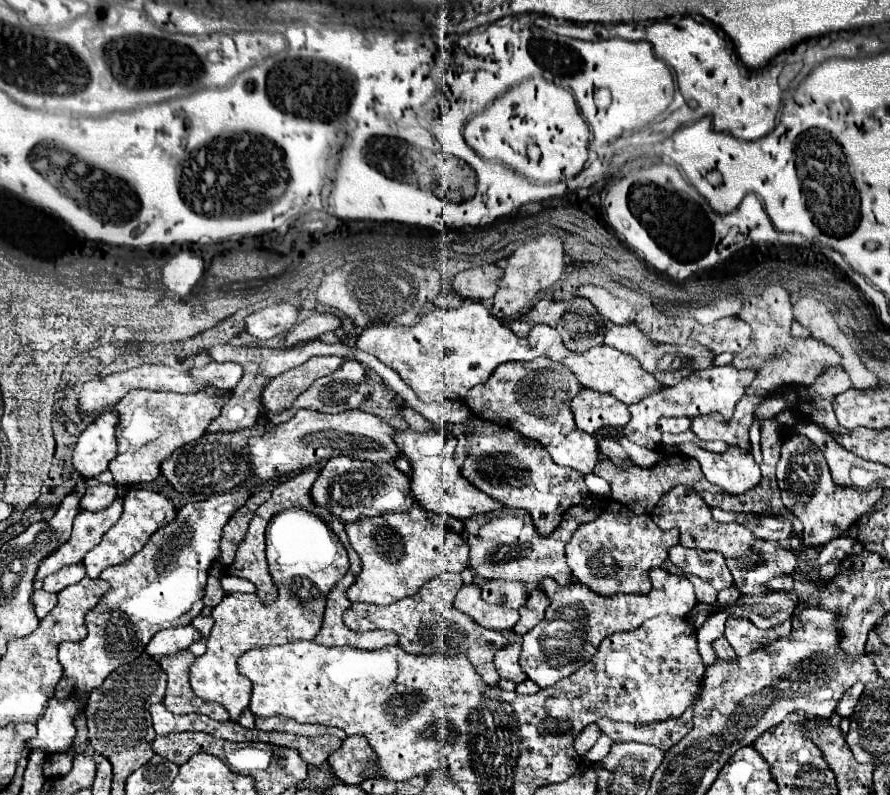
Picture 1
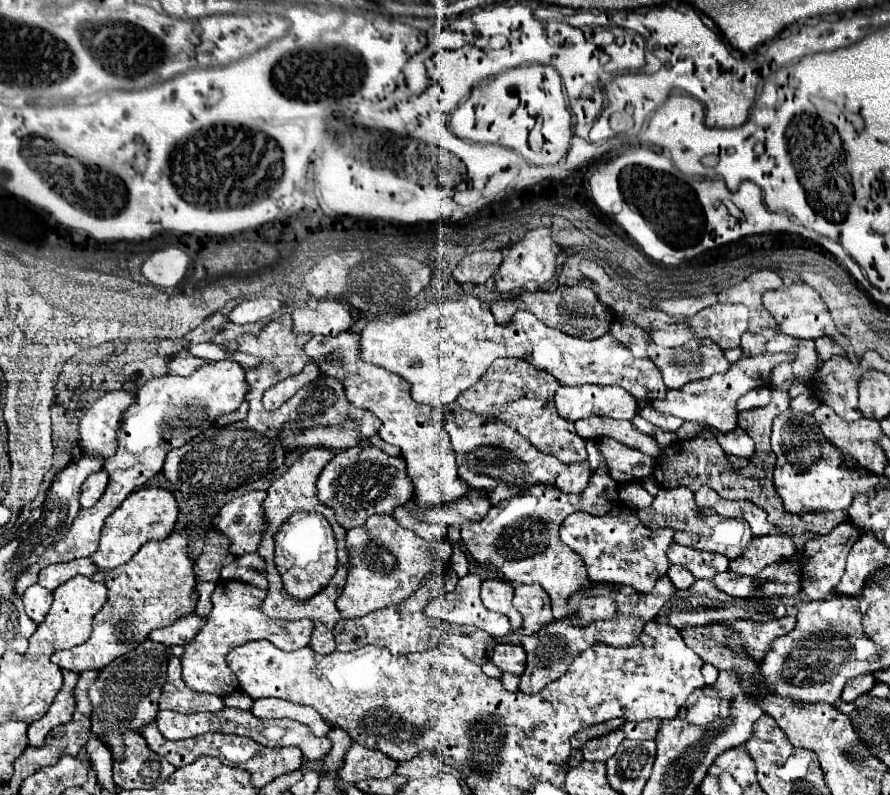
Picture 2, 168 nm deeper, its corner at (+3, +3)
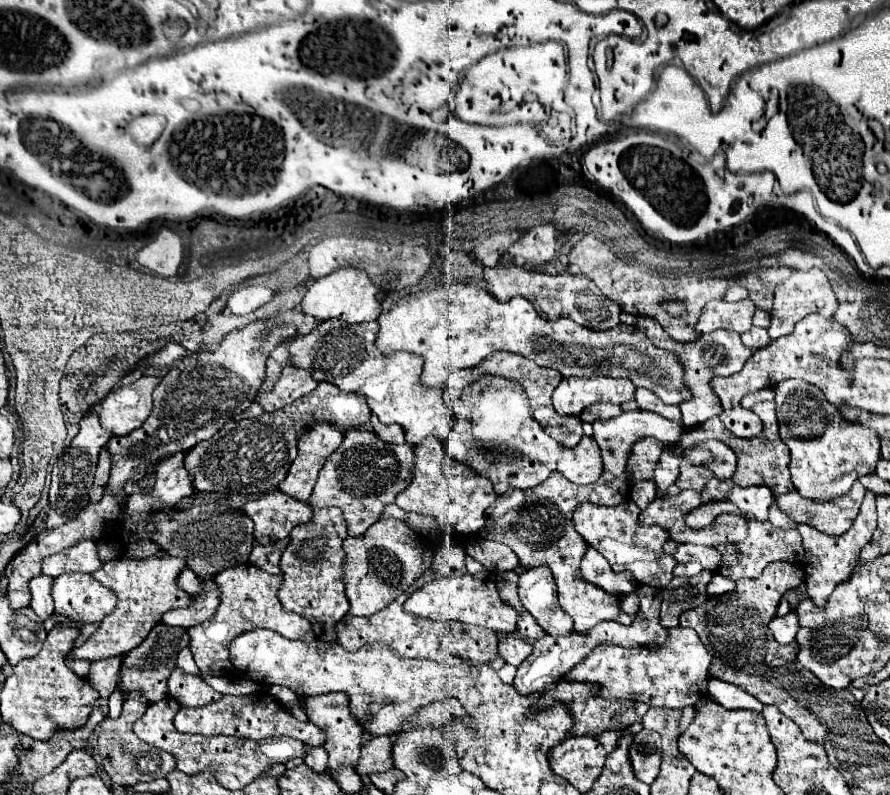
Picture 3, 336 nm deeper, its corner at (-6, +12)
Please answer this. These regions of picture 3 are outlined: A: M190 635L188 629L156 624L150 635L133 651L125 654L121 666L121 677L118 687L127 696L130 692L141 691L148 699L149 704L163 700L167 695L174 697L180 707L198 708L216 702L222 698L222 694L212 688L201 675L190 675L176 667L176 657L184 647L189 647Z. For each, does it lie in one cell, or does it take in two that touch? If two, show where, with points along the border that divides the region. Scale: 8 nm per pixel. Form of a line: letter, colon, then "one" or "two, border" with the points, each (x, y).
A: two, border (175, 666), (167, 682), (169, 694)

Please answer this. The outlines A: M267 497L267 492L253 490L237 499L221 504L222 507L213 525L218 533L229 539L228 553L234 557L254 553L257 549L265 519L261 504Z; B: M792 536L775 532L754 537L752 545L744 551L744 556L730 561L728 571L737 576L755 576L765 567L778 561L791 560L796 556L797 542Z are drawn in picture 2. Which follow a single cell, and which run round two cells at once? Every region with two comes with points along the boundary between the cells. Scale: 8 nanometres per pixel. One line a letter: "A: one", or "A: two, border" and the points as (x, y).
A: one
B: one

